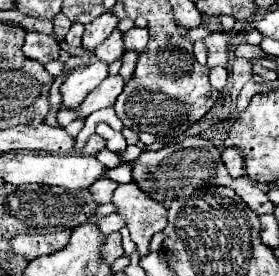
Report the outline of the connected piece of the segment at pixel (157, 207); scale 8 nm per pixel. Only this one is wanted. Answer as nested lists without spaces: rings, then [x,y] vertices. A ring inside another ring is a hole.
[[[133,182],[117,186],[111,202],[117,208],[117,214],[125,220],[131,240],[137,244],[139,258],[143,260],[149,254],[153,234],[161,232],[167,224],[165,204],[149,200],[149,196],[145,196],[145,192],[141,192]]]

